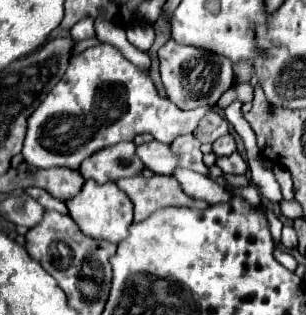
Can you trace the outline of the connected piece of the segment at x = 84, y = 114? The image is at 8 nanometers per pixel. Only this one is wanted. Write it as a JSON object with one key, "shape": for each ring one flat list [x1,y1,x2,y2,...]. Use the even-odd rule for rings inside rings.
{"shape":[[99,44,71,58,63,78,53,86,53,90,47,94,41,106,31,114,25,144,23,144,23,158,27,164,35,168,55,168,55,166,79,168,81,162,91,154,95,154,97,150,105,146,113,146,123,140,133,140,137,134,143,132,153,134,153,138,159,142,171,144,177,136,191,134,199,124,201,116,209,110,211,110,209,106,195,108,189,112,179,110,177,106,173,106,173,102,169,102,169,98,161,98,157,94,153,80,147,72,131,64,115,46]]}

